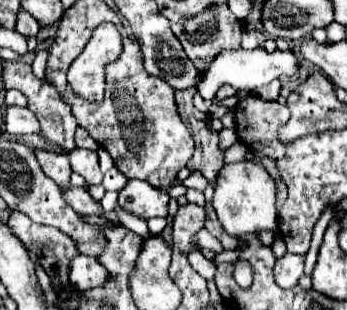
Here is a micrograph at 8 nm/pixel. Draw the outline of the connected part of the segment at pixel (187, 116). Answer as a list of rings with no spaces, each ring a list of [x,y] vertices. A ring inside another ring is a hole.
[[[186,89],[186,91],[176,91],[176,105],[182,121],[190,129],[196,149],[192,159],[188,161],[188,169],[200,171],[206,179],[218,177],[218,171],[222,169],[222,151],[218,149],[218,133],[210,125],[210,115],[194,109],[192,97],[196,89]]]

